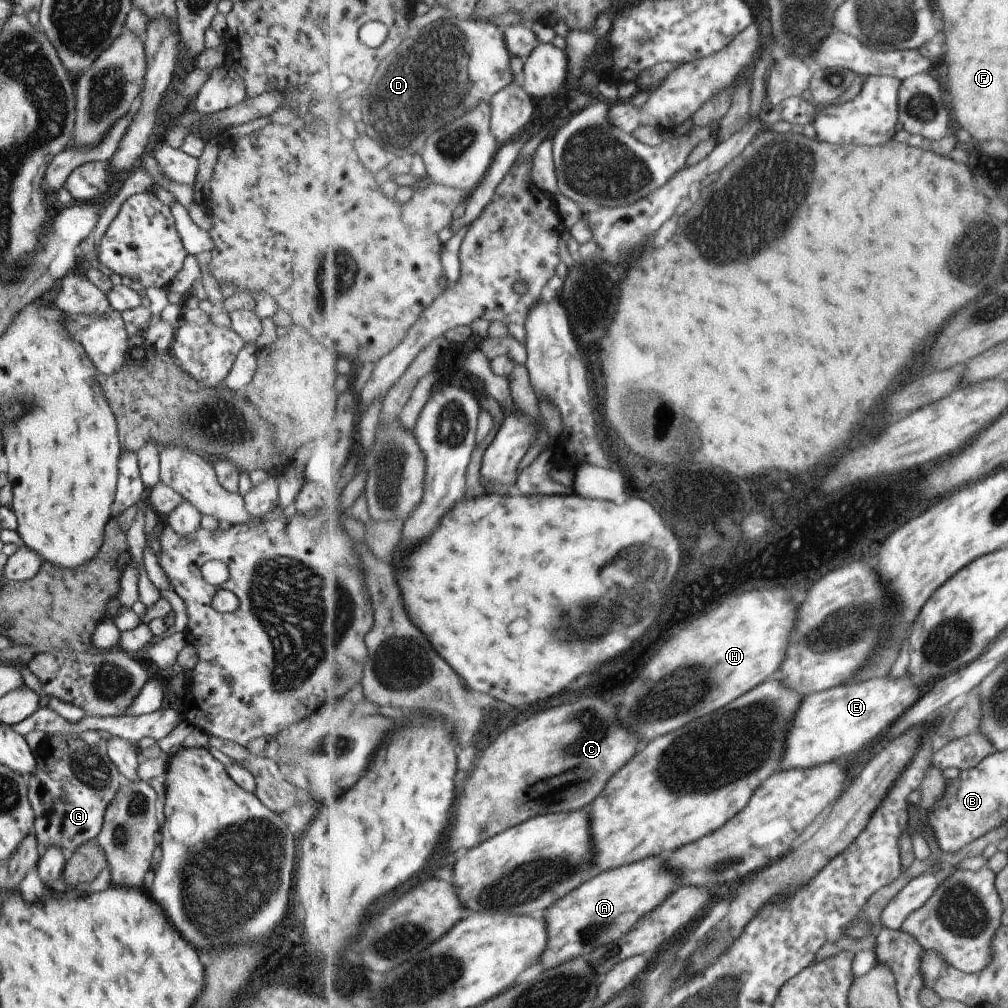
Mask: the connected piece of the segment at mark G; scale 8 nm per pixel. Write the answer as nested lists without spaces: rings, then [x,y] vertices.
[[[74,734],[45,736],[32,753],[36,766],[25,779],[27,800],[34,812],[32,830],[38,851],[41,854],[48,846],[57,845],[67,860],[77,847],[97,836],[105,809],[123,780],[118,768],[106,753],[100,752],[98,745],[88,745]]]

